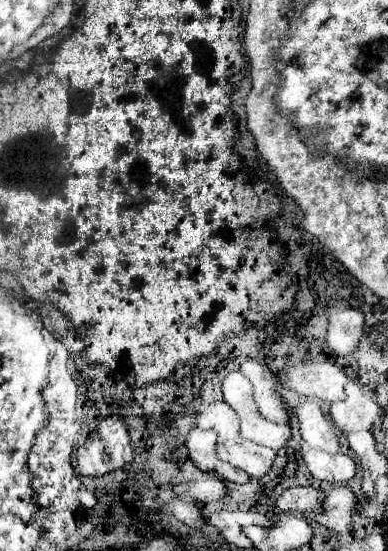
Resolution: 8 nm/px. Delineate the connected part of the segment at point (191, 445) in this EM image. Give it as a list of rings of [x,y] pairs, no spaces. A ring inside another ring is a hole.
[[[191,429],[187,435],[187,449],[189,449],[189,459],[201,469],[201,471],[211,471],[217,473],[219,477],[225,477],[231,483],[249,483],[249,475],[229,463],[223,463],[217,457],[215,451],[217,437],[213,431],[203,431],[203,429]]]

